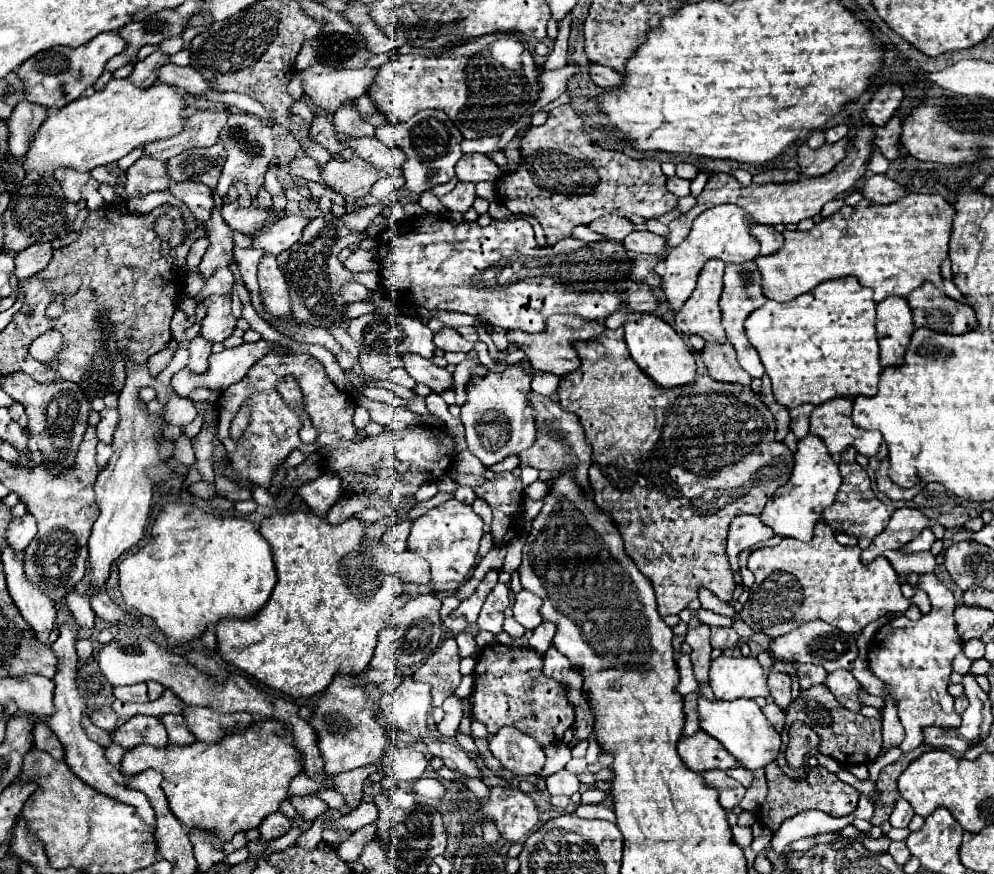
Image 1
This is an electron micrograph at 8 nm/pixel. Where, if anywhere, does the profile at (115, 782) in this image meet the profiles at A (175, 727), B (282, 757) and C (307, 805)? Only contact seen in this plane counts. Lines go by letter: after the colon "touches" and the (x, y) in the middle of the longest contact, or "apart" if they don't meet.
A: apart
B: touches (122, 773)
C: apart

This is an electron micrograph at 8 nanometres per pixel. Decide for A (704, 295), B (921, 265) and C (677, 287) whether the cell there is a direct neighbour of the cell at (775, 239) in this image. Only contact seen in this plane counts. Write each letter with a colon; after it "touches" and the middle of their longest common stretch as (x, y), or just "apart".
A: apart
B: touches (777, 250)
C: touches (754, 238)

